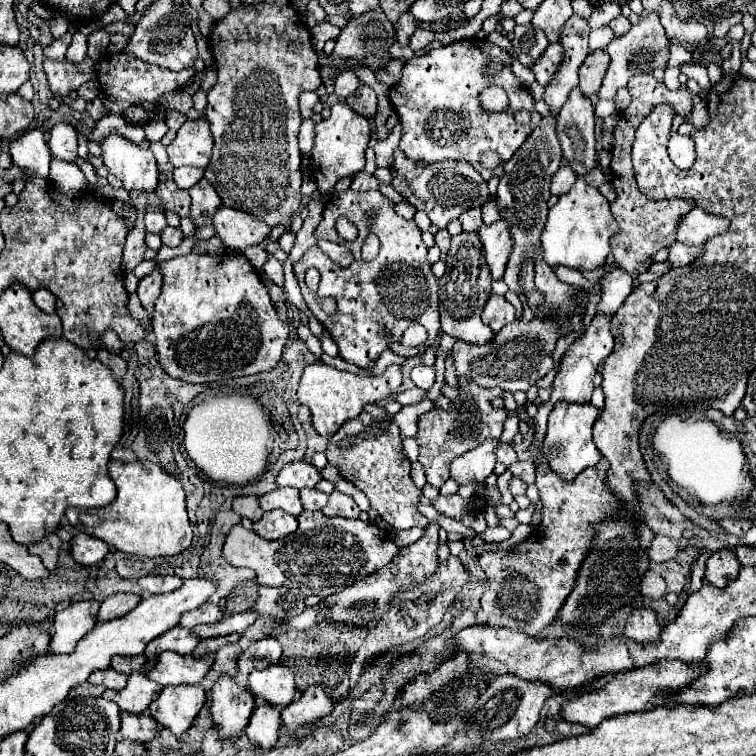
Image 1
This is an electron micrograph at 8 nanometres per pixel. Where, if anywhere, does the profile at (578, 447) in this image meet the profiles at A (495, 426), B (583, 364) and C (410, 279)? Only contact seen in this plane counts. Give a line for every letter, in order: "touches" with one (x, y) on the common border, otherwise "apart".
A: apart
B: touches (547, 424)
C: apart

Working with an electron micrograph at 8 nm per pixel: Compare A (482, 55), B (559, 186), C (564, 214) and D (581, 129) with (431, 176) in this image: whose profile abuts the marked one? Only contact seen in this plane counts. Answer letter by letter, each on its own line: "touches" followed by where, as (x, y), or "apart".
A: touches (443, 160)
B: apart
C: apart
D: apart

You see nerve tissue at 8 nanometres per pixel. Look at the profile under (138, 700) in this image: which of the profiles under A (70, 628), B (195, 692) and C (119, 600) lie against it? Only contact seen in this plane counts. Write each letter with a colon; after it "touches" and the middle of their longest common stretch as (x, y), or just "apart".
A: apart
B: touches (155, 698)
C: apart

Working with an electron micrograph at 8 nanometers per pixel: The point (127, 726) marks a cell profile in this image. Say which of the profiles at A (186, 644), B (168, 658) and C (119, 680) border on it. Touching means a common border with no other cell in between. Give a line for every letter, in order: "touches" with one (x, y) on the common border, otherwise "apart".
A: apart
B: apart
C: apart

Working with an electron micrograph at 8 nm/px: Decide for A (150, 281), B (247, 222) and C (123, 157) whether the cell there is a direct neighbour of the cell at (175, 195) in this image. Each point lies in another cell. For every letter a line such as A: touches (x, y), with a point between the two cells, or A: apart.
A: apart
B: apart
C: touches (157, 184)

